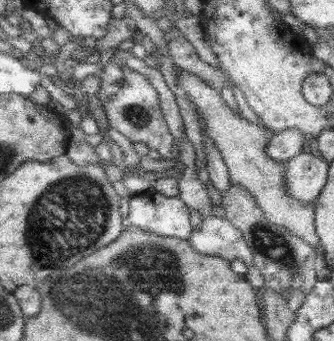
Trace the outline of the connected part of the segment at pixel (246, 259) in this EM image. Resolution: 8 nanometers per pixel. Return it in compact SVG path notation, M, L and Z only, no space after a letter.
M213 215L203 217L201 224L191 229L187 241L197 253L217 256L228 262L239 259L245 266L252 265L252 251L242 234L225 218Z

